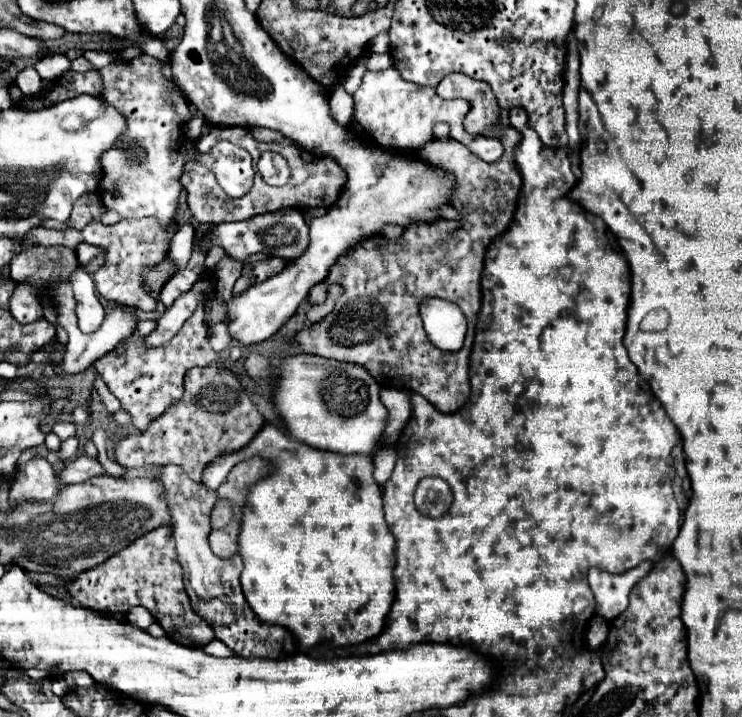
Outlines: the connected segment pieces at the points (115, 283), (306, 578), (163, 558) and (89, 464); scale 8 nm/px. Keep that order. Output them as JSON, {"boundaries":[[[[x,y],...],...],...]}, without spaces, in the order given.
{"boundaries":[[[[141,218],[141,220],[121,220],[113,226],[105,226],[97,220],[89,222],[83,230],[73,230],[67,228],[65,232],[59,230],[47,230],[47,228],[35,228],[33,232],[29,232],[27,242],[33,244],[43,244],[43,246],[79,246],[81,242],[91,244],[91,246],[99,246],[107,252],[107,262],[103,266],[103,270],[99,270],[93,278],[95,278],[95,288],[97,292],[111,302],[117,304],[127,304],[127,306],[135,306],[141,308],[145,312],[151,312],[157,308],[157,302],[143,290],[145,280],[143,280],[143,272],[147,268],[153,268],[157,262],[161,262],[169,250],[169,242],[173,238],[173,234],[177,232],[175,226],[167,226],[163,228],[155,218]]],[[[265,424],[247,448],[227,452],[227,456],[219,456],[215,464],[207,464],[201,482],[207,488],[217,490],[237,462],[255,454],[273,462],[275,474],[259,480],[249,490],[247,504],[243,506],[239,554],[245,562],[241,586],[249,606],[259,620],[287,628],[295,636],[299,652],[303,654],[319,644],[339,648],[375,638],[377,632],[383,632],[385,618],[395,600],[395,538],[385,522],[381,490],[373,478],[371,458],[323,452],[287,436],[273,424]]],[[[167,526],[147,532],[103,564],[81,572],[75,576],[75,580],[63,580],[63,584],[75,600],[101,612],[103,616],[117,616],[125,614],[133,606],[145,606],[163,626],[167,638],[175,640],[177,644],[201,648],[215,638],[209,624],[205,624],[205,620],[199,618],[189,606],[181,578],[181,564],[177,562],[175,554],[175,540],[171,528]]],[[[79,456],[73,462],[69,462],[57,476],[63,484],[77,484],[77,482],[87,482],[87,480],[101,476],[101,474],[105,474],[105,472],[103,472],[103,466],[99,464],[97,458]]]]}

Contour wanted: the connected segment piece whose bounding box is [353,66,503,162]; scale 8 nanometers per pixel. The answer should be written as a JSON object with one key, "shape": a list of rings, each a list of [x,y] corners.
{"shape":[[[395,66],[387,70],[379,70],[379,72],[365,72],[363,82],[353,98],[355,98],[355,108],[357,108],[355,120],[383,148],[401,148],[401,150],[423,148],[423,144],[433,140],[433,126],[437,122],[447,122],[451,126],[453,140],[465,144],[481,160],[497,162],[503,156],[503,144],[497,138],[469,136],[465,132],[463,118],[469,112],[469,104],[465,100],[443,100],[431,88],[403,80]]]}

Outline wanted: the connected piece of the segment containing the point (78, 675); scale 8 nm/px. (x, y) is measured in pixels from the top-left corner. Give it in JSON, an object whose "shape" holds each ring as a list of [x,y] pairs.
{"shape":[[[71,672],[71,674],[67,674],[65,678],[69,678],[69,686],[73,688],[73,686],[93,686],[93,678],[87,674],[87,672]]]}

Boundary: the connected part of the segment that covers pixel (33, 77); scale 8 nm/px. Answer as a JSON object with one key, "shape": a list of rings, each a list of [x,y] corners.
{"shape":[[[25,68],[23,72],[19,72],[15,84],[25,96],[35,96],[35,92],[41,92],[41,78],[35,68]]]}

